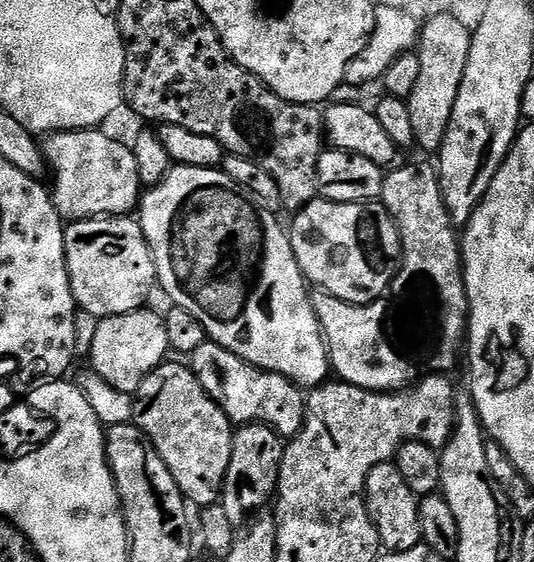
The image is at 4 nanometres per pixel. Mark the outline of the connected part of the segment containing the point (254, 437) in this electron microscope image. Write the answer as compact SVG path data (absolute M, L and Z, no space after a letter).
M245 424L235 429L230 470L226 470L222 493L224 509L226 514L230 514L230 522L234 526L247 525L253 513L267 509L264 507L267 504L269 507L273 503L285 447L285 441L274 429L266 427L265 424Z

